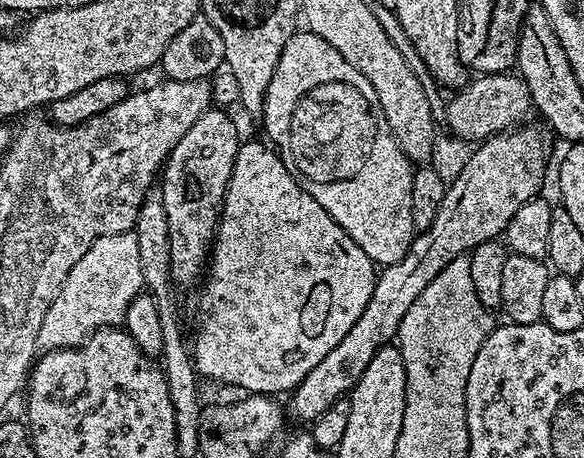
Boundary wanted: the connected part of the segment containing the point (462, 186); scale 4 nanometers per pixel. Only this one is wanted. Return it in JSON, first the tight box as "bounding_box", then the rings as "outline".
{"bounding_box":[289,125,555,425],"outline":[[[519,125],[502,131],[499,135],[492,135],[489,139],[483,139],[475,146],[478,148],[474,147],[469,152],[464,169],[446,188],[444,201],[440,201],[440,213],[436,213],[436,221],[432,221],[427,231],[415,234],[408,253],[401,261],[387,263],[377,272],[374,292],[372,297],[368,297],[368,305],[364,305],[364,313],[360,313],[356,325],[352,325],[348,333],[344,333],[344,341],[340,341],[340,345],[336,345],[336,349],[332,349],[332,353],[328,353],[328,357],[324,357],[324,361],[320,361],[320,365],[316,365],[316,369],[312,369],[312,373],[308,373],[308,377],[304,377],[304,381],[300,381],[300,385],[294,388],[289,396],[289,418],[291,415],[292,418],[306,423],[305,425],[313,424],[314,419],[324,413],[324,409],[328,409],[338,399],[347,398],[356,381],[360,381],[364,369],[368,369],[368,361],[372,361],[379,349],[387,346],[397,336],[400,321],[404,321],[404,313],[408,313],[408,309],[412,309],[412,301],[416,301],[416,297],[420,297],[420,293],[424,293],[424,289],[428,289],[428,285],[436,281],[436,273],[440,273],[440,269],[444,269],[444,265],[448,265],[448,261],[452,261],[457,255],[466,255],[473,251],[476,245],[489,239],[498,239],[505,232],[508,221],[512,221],[516,209],[539,198],[541,191],[538,190],[546,179],[546,170],[550,167],[550,150],[553,149],[555,140],[545,126],[526,126]]]}

